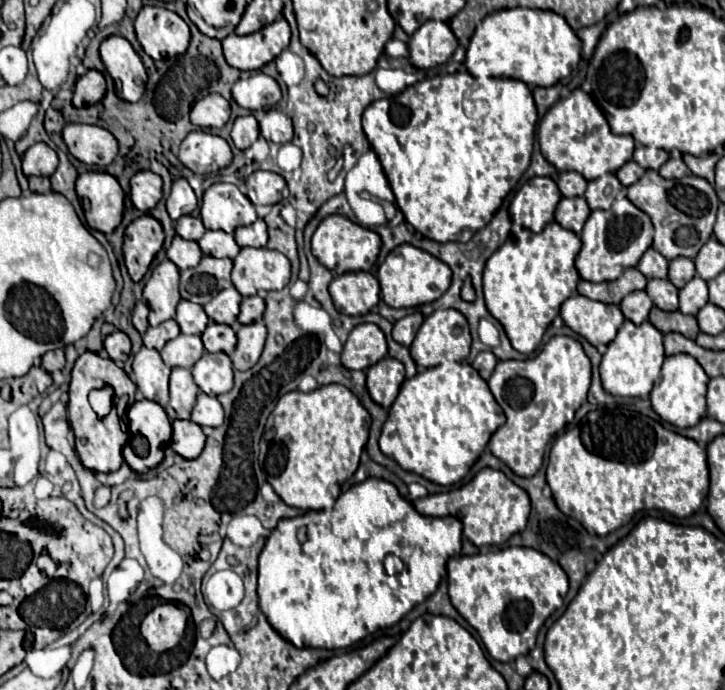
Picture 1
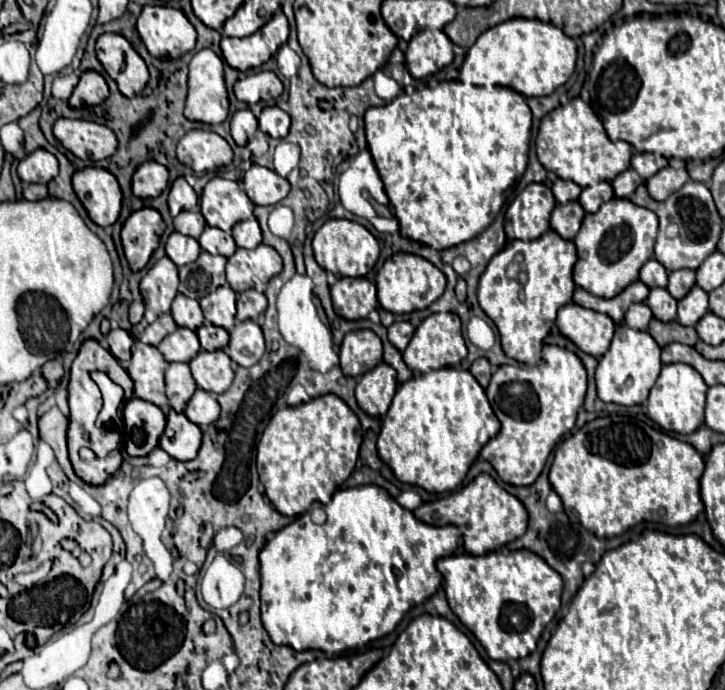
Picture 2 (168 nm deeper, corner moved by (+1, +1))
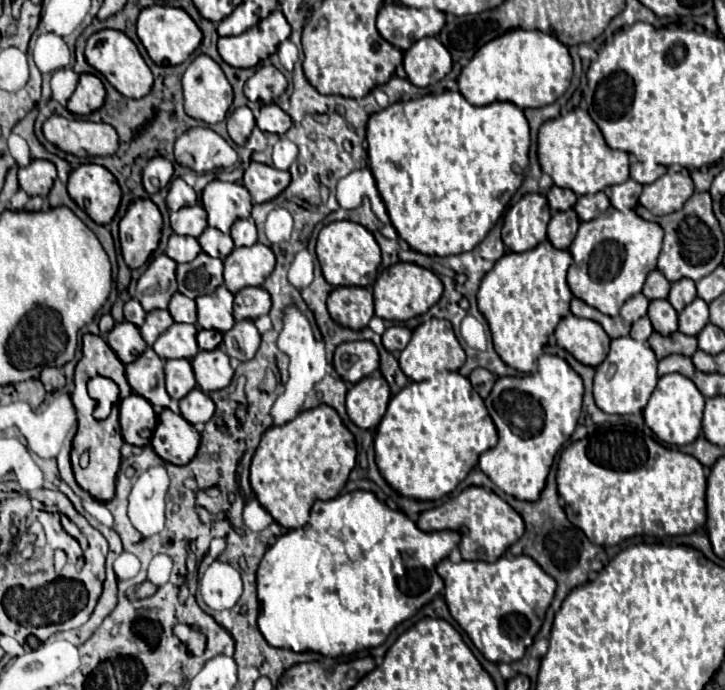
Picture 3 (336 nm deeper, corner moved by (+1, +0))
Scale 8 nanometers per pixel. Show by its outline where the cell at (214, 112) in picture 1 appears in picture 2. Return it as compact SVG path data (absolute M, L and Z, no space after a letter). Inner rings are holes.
M201 49L193 55L189 63L185 117L191 121L217 125L217 123L223 123L227 115L229 115L229 97L227 97L225 79L223 79L223 61L211 49Z

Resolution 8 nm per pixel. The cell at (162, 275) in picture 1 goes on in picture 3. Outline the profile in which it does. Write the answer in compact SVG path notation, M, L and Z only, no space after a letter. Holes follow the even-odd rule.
M161 254L153 258L147 270L141 274L137 280L135 298L141 302L145 312L165 310L169 306L171 296L177 292L175 268L177 264L169 256Z

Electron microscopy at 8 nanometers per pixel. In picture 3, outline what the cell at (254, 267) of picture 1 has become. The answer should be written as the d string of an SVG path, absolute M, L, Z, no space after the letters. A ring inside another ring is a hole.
M263 244L235 248L225 258L225 286L235 294L247 286L261 286L275 268L275 254Z

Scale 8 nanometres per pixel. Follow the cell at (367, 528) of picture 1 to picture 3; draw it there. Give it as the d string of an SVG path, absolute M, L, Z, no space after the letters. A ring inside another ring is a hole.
M355 490L333 500L319 500L311 509L309 522L303 528L279 536L259 564L259 630L269 646L289 648L293 652L317 652L331 658L375 648L385 642L397 624L443 590L443 580L435 572L435 566L457 548L459 540L459 532L453 530L419 530L407 514L391 510L373 492Z

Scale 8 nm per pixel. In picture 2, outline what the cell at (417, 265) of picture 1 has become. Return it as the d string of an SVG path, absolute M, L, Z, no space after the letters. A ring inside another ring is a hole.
M397 253L389 257L383 267L377 271L377 299L379 307L397 315L411 313L411 311L421 311L427 309L433 301L437 301L443 291L445 291L445 275L427 259L417 257L417 255L407 255L407 253Z

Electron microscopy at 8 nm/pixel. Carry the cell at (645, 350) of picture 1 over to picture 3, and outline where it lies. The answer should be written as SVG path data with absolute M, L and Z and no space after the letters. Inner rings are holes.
M621 336L611 340L607 358L595 368L593 396L595 404L607 414L637 414L645 408L651 392L657 386L657 356L647 342Z

